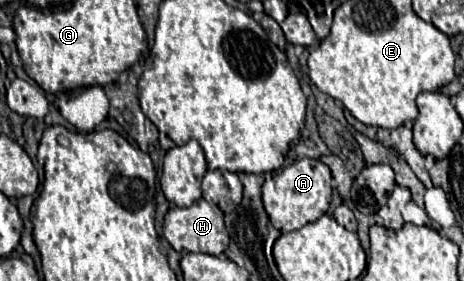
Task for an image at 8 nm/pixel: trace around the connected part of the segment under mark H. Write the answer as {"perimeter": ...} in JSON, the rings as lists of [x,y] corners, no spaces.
{"perimeter":[[[203,198],[187,208],[171,208],[165,214],[163,236],[177,252],[205,252],[219,256],[229,244],[229,234],[223,226],[223,212],[217,206],[211,206]]]}

